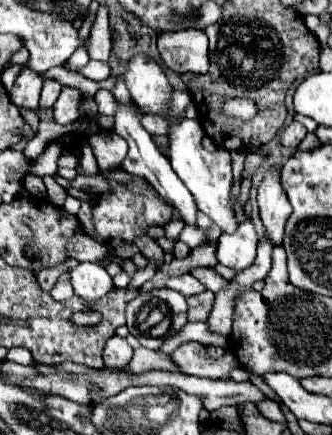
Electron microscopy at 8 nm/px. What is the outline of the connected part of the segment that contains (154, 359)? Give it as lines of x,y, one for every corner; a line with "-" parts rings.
144,346
134,350
132,362
126,366
130,372
144,372
148,368
162,368
162,370
176,370
174,362
170,362
170,356
166,354
154,354
154,350
148,350

